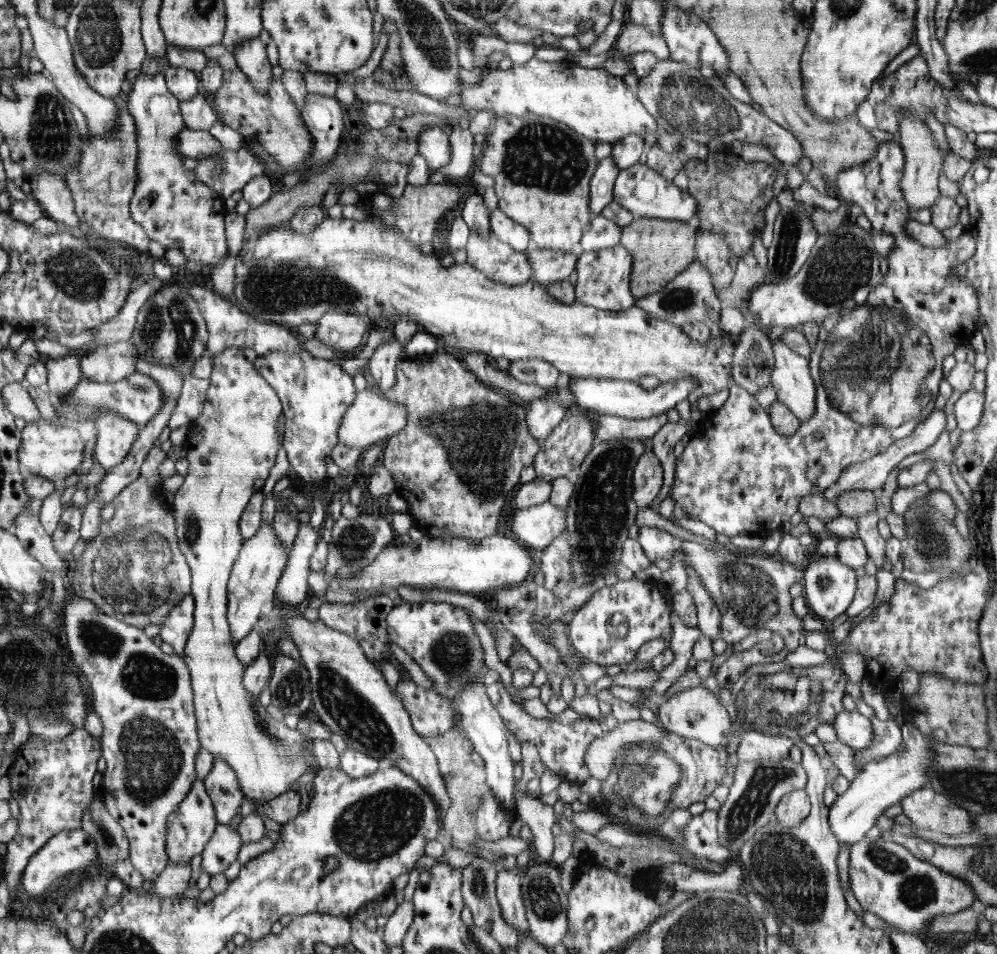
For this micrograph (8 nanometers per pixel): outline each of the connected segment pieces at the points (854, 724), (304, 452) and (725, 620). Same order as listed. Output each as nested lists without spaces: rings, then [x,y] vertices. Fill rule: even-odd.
[[[858,711],[839,712],[833,722],[834,730],[840,743],[852,748],[854,751],[864,751],[870,747],[874,736],[874,727],[871,718]]]
[[[303,351],[301,354],[286,354],[285,352],[267,352],[259,355],[254,364],[267,379],[268,384],[276,389],[284,404],[284,450],[289,460],[290,471],[296,473],[304,482],[318,482],[326,476],[326,454],[331,454],[332,448],[338,444],[339,428],[343,418],[351,408],[357,395],[353,378],[342,369],[341,365],[330,360],[313,357]]]
[[[683,540],[682,561],[690,565],[700,576],[721,615],[720,638],[735,648],[740,640],[767,628],[780,635],[784,643],[783,652],[795,652],[800,637],[804,634],[803,622],[792,608],[792,597],[788,589],[792,584],[802,583],[803,572],[791,564],[782,564],[772,558],[760,558],[760,552],[748,555],[745,552],[732,554],[732,547],[718,543],[718,549]]]

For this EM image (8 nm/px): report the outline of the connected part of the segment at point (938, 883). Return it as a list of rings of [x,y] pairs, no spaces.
[[[883,837],[870,841],[863,838],[851,844],[849,856],[850,890],[865,911],[872,912],[894,926],[894,930],[921,935],[926,933],[931,920],[938,915],[954,914],[970,907],[976,902],[976,896],[967,882],[936,868],[928,860],[916,858],[904,846],[886,840]]]

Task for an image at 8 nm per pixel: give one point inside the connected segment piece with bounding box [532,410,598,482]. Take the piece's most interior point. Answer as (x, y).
(568, 444)

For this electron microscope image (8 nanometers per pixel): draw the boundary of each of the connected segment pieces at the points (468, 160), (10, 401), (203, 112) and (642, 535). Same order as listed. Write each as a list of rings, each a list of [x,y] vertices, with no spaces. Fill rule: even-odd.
[[[456,127],[449,135],[450,149],[452,149],[452,160],[448,166],[444,166],[440,176],[437,178],[444,183],[458,183],[464,178],[471,167],[475,167],[477,161],[474,156],[474,143],[476,138],[472,136],[469,128]]]
[[[24,382],[12,383],[4,387],[3,400],[16,418],[21,418],[28,424],[39,421],[42,416]]]
[[[201,93],[190,100],[179,101],[183,120],[188,129],[210,131],[219,120],[210,97]]]
[[[642,526],[639,528],[638,542],[641,544],[646,556],[651,561],[668,559],[676,554],[673,546],[675,538],[666,530],[657,527]]]

